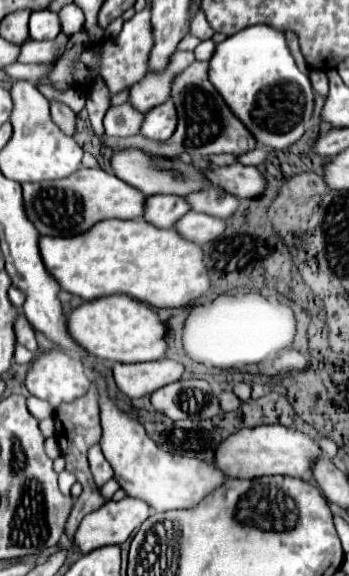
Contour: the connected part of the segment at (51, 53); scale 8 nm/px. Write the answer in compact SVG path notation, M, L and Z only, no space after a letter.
M62 32L54 40L50 40L50 42L38 42L38 40L28 38L20 46L18 62L24 62L24 64L52 62L52 60L62 56L62 52L66 50L66 42L68 42L68 36L62 36Z

